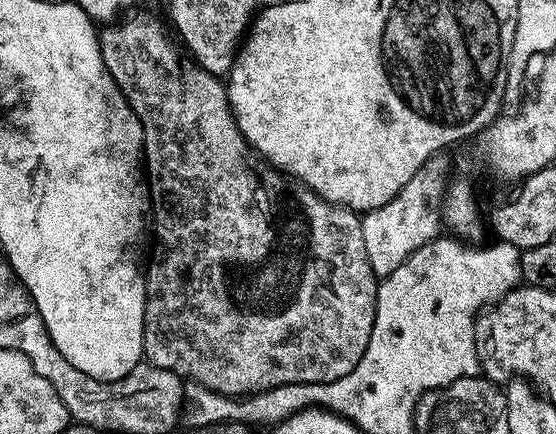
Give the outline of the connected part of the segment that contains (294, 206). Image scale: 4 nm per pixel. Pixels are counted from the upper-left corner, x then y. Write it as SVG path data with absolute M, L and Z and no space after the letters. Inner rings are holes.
M129 16L117 22L107 23L98 33L97 44L100 46L100 54L104 54L104 66L108 74L112 74L113 83L120 86L124 98L142 123L144 172L149 177L148 195L152 205L152 236L153 239L154 236L158 239L158 249L154 252L158 260L152 261L151 264L149 261L145 269L146 305L142 339L145 359L158 368L175 372L187 381L202 384L208 390L235 398L248 396L252 392L263 392L275 388L278 384L332 382L336 378L344 378L354 369L356 362L360 362L368 346L380 283L364 250L362 216L349 208L341 208L339 204L328 202L323 196L312 191L307 184L279 172L268 161L255 154L239 130L238 121L230 110L225 83L193 62L182 64L183 53L172 39L165 23L162 25L154 16Z

